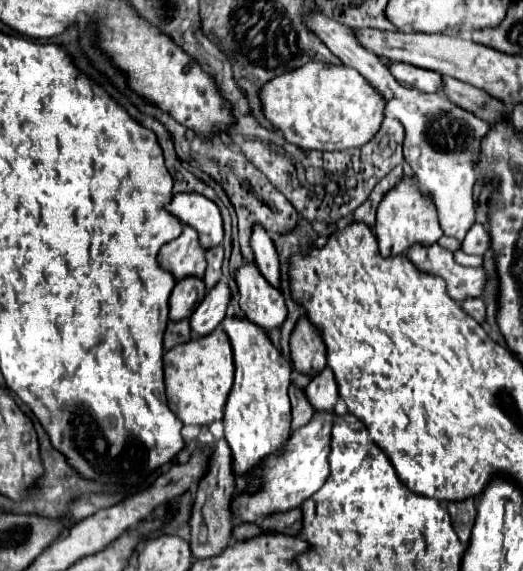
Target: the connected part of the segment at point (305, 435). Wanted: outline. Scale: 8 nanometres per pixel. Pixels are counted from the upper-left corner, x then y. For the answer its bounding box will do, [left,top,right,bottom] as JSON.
[231,412,335,524]

